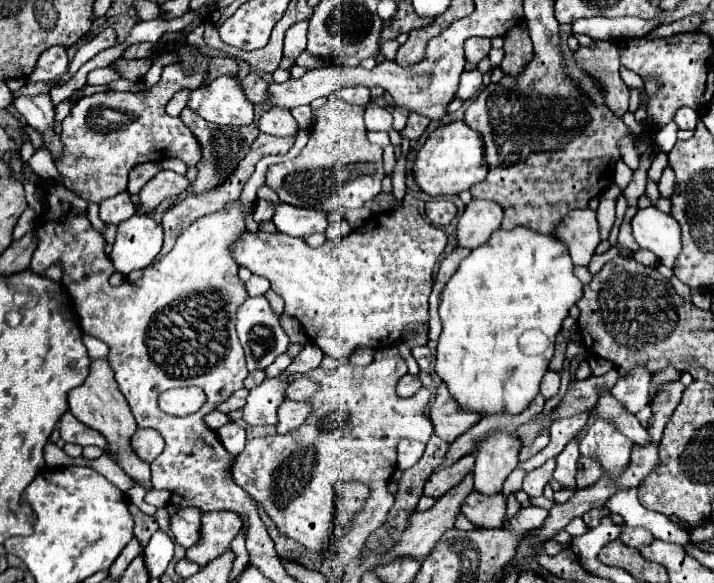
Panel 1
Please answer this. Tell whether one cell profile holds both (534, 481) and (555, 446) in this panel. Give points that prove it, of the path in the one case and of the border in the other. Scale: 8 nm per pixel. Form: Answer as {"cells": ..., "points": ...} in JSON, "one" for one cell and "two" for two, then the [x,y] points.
{"cells":"two","points":[[526,473],[529,473],[530,471],[533,471],[534,469],[541,467],[546,461],[548,461],[548,459],[556,458]]}

